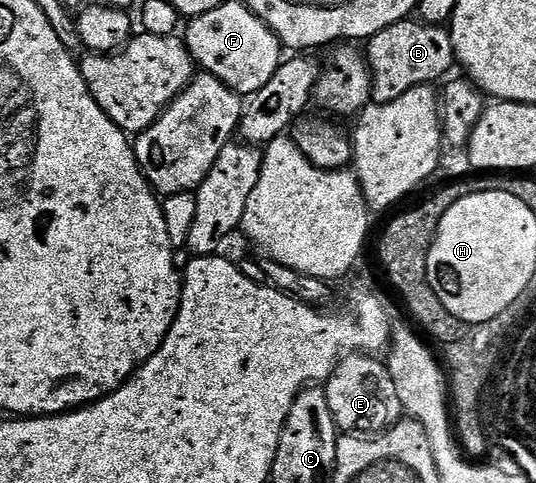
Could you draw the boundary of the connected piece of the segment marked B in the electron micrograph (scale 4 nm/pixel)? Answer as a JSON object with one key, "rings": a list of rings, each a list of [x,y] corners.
{"rings":[[[419,19],[398,21],[385,31],[377,31],[366,42],[365,56],[371,67],[371,101],[377,105],[389,104],[418,85],[442,82],[457,65],[451,33],[443,25],[429,25]]]}

